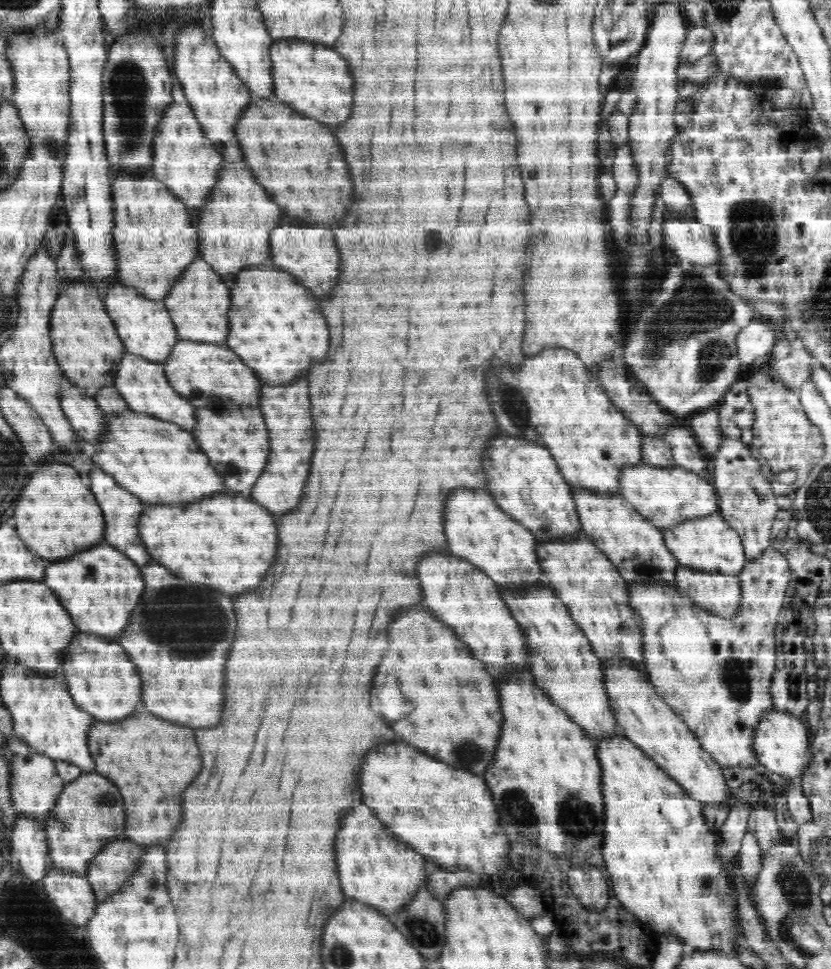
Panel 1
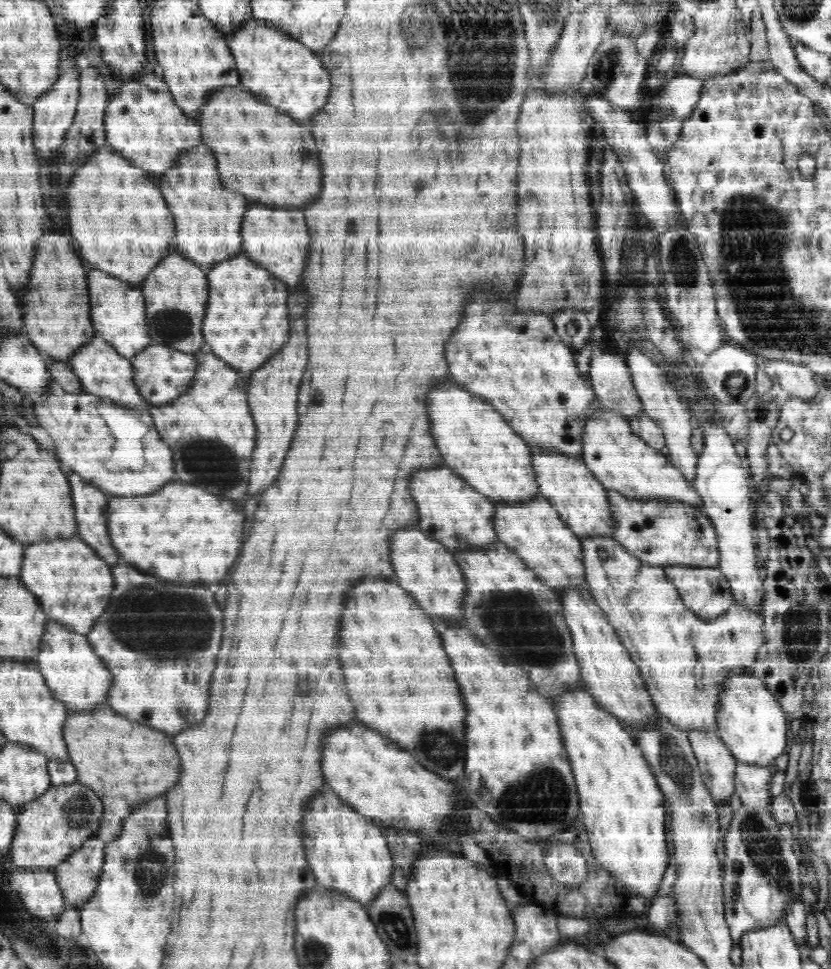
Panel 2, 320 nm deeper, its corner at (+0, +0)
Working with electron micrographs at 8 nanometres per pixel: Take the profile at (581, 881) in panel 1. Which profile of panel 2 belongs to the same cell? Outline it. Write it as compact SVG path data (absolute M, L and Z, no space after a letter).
M550 844L544 852L544 864L554 881L568 887L575 887L588 876L584 856L572 844Z

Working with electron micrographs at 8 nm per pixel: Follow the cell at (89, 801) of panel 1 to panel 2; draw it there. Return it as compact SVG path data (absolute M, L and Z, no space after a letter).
M77 781L71 784L64 784L60 786L51 785L50 788L43 795L40 795L38 799L34 799L31 803L26 803L20 806L18 810L18 827L15 828L15 838L12 839L10 854L10 864L16 866L16 868L40 868L48 869L55 868L60 863L63 863L64 860L68 858L68 855L71 855L74 851L78 851L88 839L92 839L96 831L99 830L100 824L103 822L103 801L99 799L99 796L96 796L92 792L91 788L86 788L86 786L78 783Z

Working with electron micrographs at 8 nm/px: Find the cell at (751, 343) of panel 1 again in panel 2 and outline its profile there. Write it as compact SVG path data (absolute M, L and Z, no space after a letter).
M726 344L720 346L715 351L707 354L705 362L700 366L699 376L706 384L709 394L722 404L732 404L732 402L745 402L755 394L755 376L760 364L756 364L756 356L746 352L738 344Z

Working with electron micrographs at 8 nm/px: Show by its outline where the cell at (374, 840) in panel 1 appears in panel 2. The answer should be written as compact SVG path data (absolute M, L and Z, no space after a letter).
M326 786L316 794L316 800L312 800L308 816L304 816L302 835L307 863L318 885L365 906L391 884L393 860L384 828L352 808L330 787Z

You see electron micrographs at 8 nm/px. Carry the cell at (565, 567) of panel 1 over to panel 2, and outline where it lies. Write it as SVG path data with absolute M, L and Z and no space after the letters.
M536 495L527 503L494 503L494 527L498 542L512 549L528 568L558 594L562 594L568 587L586 586L581 539L566 526L552 504L542 495Z

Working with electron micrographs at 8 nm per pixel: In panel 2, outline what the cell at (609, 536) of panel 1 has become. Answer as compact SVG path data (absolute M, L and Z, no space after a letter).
M532 450L532 466L541 495L558 511L559 517L576 536L614 536L615 517L611 516L607 489L588 470L587 464L558 452Z

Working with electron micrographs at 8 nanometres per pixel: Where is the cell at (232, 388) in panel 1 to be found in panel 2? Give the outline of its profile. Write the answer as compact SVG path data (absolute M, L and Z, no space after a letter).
M151 343L131 358L131 364L134 366L134 381L138 385L139 392L148 404L153 404L155 407L178 399L188 387L191 387L195 372L199 368L199 359L193 353L180 352L179 349Z

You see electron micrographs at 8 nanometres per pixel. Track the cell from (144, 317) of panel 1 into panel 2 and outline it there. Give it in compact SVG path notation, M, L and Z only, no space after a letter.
M91 269L87 274L90 292L91 321L96 334L108 341L122 356L131 359L150 345L147 331L145 301L138 285L133 286L107 272Z

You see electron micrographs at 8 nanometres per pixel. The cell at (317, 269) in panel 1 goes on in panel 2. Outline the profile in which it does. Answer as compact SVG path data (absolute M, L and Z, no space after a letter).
M252 202L243 219L242 254L282 280L290 292L296 292L296 287L303 282L311 244L311 235L302 209L282 209Z

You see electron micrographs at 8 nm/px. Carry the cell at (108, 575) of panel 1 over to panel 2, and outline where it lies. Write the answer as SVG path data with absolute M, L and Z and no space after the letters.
M78 537L32 544L24 552L24 568L18 574L26 588L44 604L50 621L82 635L87 635L106 612L115 587L111 566L104 564L103 557L90 546Z

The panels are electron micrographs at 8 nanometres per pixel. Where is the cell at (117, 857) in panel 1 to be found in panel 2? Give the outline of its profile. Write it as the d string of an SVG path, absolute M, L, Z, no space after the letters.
M94 836L54 868L64 904L68 908L81 908L95 894L103 871L106 846L106 842Z

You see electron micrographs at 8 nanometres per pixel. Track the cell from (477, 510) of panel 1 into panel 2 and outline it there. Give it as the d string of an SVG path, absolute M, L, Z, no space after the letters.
M448 467L432 468L432 472L412 474L412 498L417 504L419 522L416 527L426 536L440 541L450 552L488 547L498 542L495 533L495 503Z

